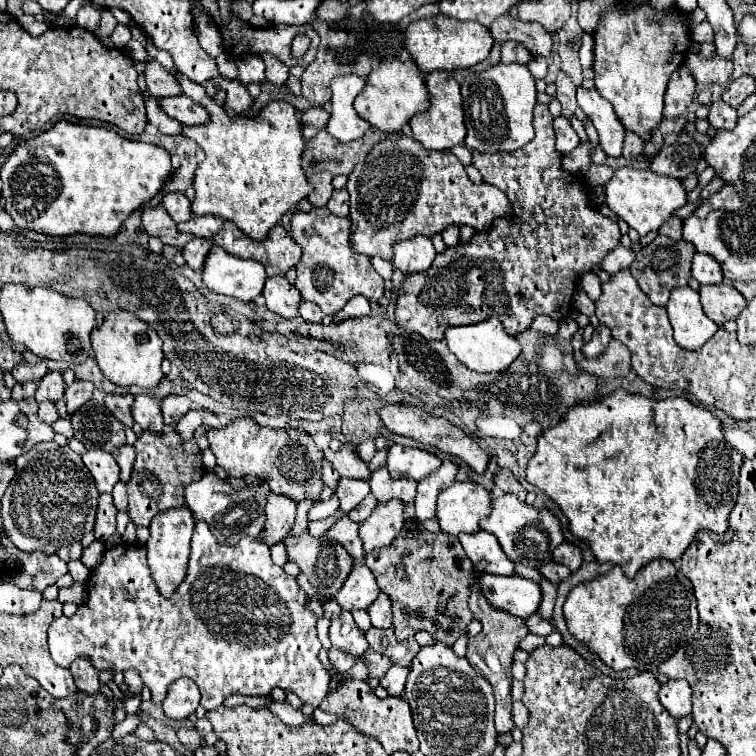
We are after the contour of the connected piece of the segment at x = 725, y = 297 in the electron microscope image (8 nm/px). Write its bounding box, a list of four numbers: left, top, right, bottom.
[699,281,747,325]

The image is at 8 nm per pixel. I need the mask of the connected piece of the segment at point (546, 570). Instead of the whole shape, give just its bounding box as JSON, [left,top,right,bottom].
[539,561,571,585]

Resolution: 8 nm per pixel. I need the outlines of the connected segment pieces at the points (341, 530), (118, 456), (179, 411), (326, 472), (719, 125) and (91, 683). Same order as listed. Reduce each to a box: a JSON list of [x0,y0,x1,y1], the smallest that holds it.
[[325,515,363,561],[113,445,135,481],[161,395,191,427],[321,461,341,491],[707,101,737,129],[69,659,99,695]]

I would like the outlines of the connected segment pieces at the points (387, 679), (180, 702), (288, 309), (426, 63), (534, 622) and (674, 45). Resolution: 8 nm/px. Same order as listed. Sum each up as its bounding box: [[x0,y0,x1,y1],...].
[[379,665,409,695],[161,679,199,719],[263,277,299,319],[405,15,493,73],[525,615,555,637],[595,3,691,141]]

